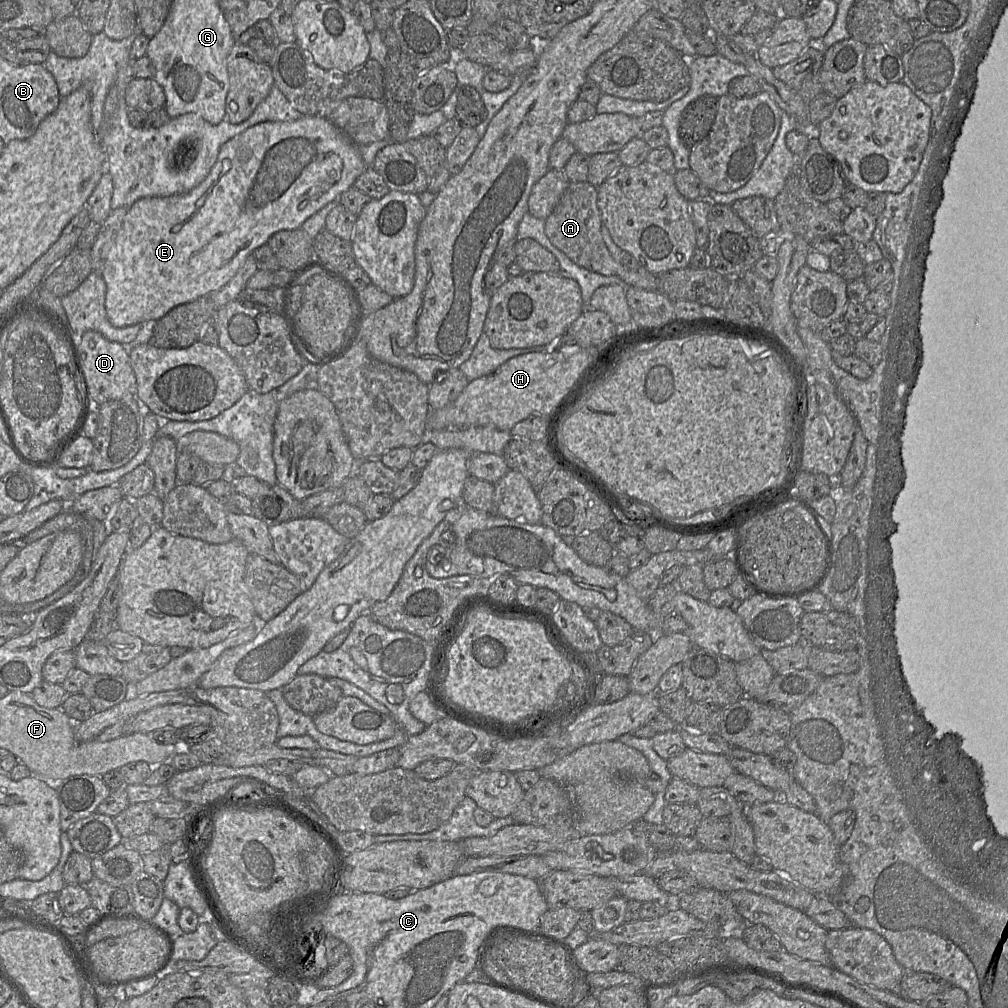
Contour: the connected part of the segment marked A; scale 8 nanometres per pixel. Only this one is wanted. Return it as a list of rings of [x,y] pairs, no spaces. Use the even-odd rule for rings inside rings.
[[[585,182],[570,183],[553,212],[545,220],[545,233],[552,244],[577,265],[605,276],[617,276],[625,286],[659,290],[659,277],[645,269],[629,270],[609,252],[601,234],[601,212],[597,205],[598,188]]]

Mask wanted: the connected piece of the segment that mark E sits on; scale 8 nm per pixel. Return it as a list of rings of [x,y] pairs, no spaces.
[[[303,116],[294,121],[262,122],[234,136],[221,146],[216,163],[205,180],[196,188],[176,196],[145,197],[128,208],[122,227],[100,271],[107,288],[105,308],[109,322],[115,327],[122,328],[142,324],[149,320],[160,320],[176,306],[192,302],[205,295],[213,295],[236,275],[255,249],[267,244],[269,238],[279,231],[301,228],[309,217],[338,198],[343,192],[354,187],[355,180],[366,167],[371,166],[366,166],[364,163],[358,146],[323,116]]]

